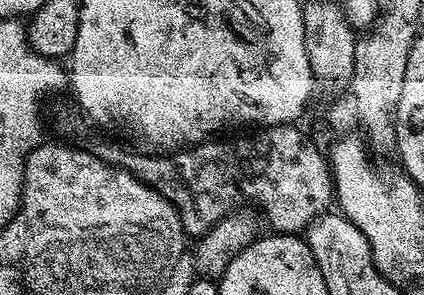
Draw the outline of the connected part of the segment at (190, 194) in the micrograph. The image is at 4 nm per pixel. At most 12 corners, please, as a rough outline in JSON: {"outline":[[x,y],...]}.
{"outline":[[295,124],[152,156],[99,142],[206,234],[243,198],[272,231],[332,209],[324,151]]}

